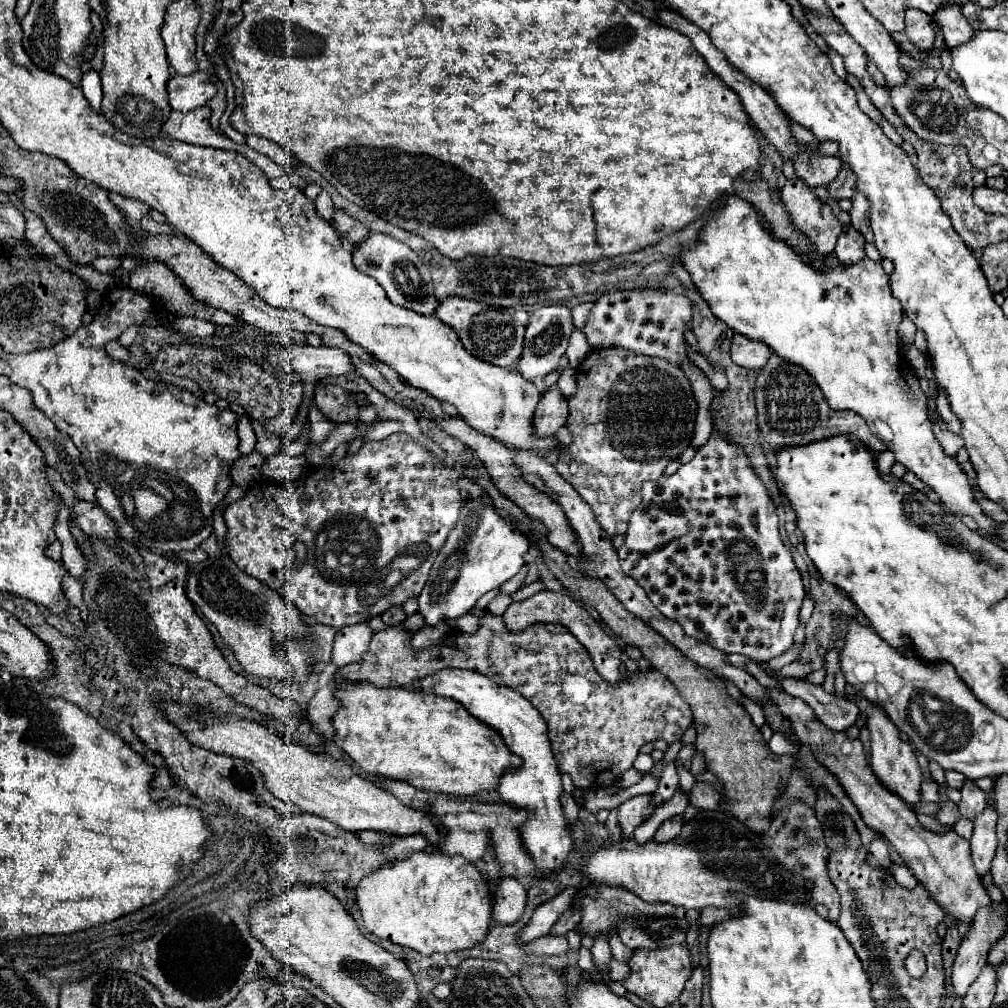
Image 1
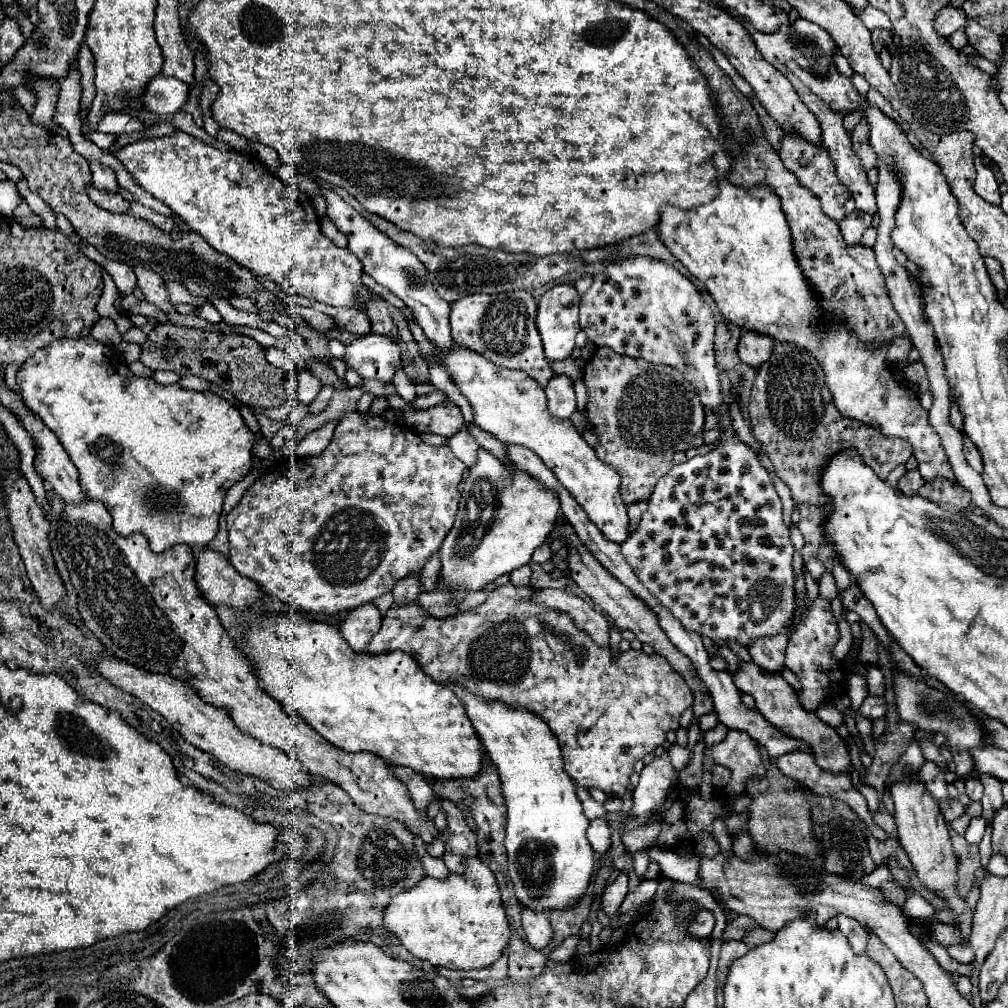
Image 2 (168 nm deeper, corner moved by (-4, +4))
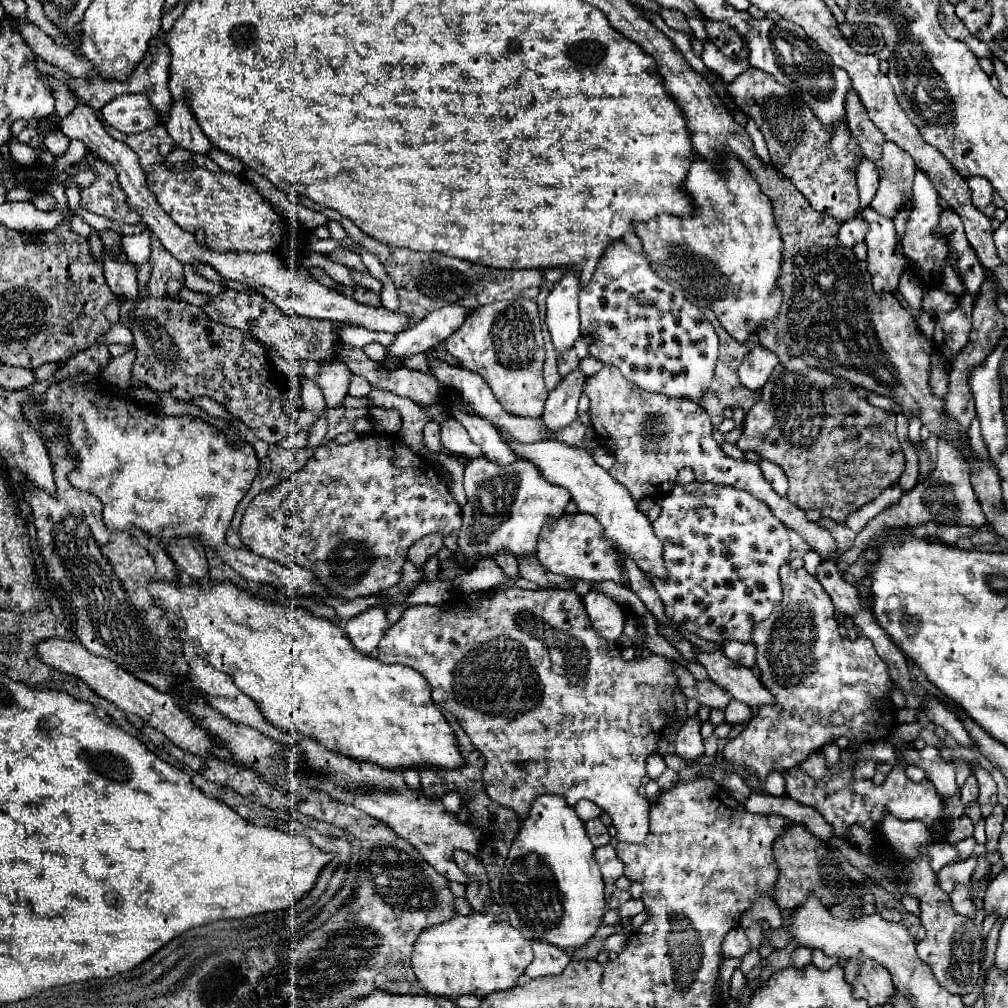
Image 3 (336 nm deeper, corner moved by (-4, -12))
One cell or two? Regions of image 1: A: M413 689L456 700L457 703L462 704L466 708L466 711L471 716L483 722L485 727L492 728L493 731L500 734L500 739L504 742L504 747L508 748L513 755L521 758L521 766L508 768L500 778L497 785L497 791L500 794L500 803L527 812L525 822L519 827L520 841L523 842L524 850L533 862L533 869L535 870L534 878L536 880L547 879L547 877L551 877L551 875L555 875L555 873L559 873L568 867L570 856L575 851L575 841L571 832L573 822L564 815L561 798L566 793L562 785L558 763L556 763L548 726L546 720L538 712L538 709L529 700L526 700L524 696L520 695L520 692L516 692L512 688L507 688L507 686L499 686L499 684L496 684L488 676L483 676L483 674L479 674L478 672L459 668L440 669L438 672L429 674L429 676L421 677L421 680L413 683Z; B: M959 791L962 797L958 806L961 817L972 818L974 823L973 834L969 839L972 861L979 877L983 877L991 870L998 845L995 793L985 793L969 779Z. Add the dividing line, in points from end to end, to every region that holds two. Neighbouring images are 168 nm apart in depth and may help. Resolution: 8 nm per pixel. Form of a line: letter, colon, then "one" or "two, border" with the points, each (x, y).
A: one
B: two, border (986, 793), (986, 806), (972, 818)

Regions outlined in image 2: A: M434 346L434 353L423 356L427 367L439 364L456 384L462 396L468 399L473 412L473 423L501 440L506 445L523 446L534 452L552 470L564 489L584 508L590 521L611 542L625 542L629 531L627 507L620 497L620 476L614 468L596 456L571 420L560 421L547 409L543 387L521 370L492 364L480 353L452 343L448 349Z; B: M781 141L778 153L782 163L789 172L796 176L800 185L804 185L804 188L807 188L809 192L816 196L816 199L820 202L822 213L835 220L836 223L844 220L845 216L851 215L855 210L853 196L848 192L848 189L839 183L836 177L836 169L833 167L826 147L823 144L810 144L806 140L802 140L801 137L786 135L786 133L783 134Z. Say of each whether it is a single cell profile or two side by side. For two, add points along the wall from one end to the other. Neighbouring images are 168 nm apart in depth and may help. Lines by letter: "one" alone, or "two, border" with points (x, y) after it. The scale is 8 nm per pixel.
A: one
B: one

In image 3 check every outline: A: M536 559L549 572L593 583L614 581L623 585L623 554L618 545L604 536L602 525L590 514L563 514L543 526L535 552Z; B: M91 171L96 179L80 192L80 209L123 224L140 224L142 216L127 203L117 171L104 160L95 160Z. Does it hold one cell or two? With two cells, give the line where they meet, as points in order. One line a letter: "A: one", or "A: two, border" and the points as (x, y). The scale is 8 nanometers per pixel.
A: one
B: one

